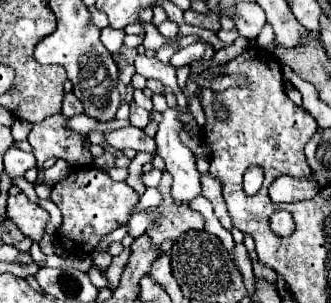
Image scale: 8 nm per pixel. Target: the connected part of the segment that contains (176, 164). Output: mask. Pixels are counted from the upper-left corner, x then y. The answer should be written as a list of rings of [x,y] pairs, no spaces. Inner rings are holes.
[[[167,108],[163,112],[163,120],[159,122],[159,130],[155,134],[157,154],[165,160],[165,170],[173,176],[171,196],[181,202],[189,202],[201,194],[199,172],[195,168],[193,152],[181,142],[179,132],[183,122],[179,120],[181,108]]]

